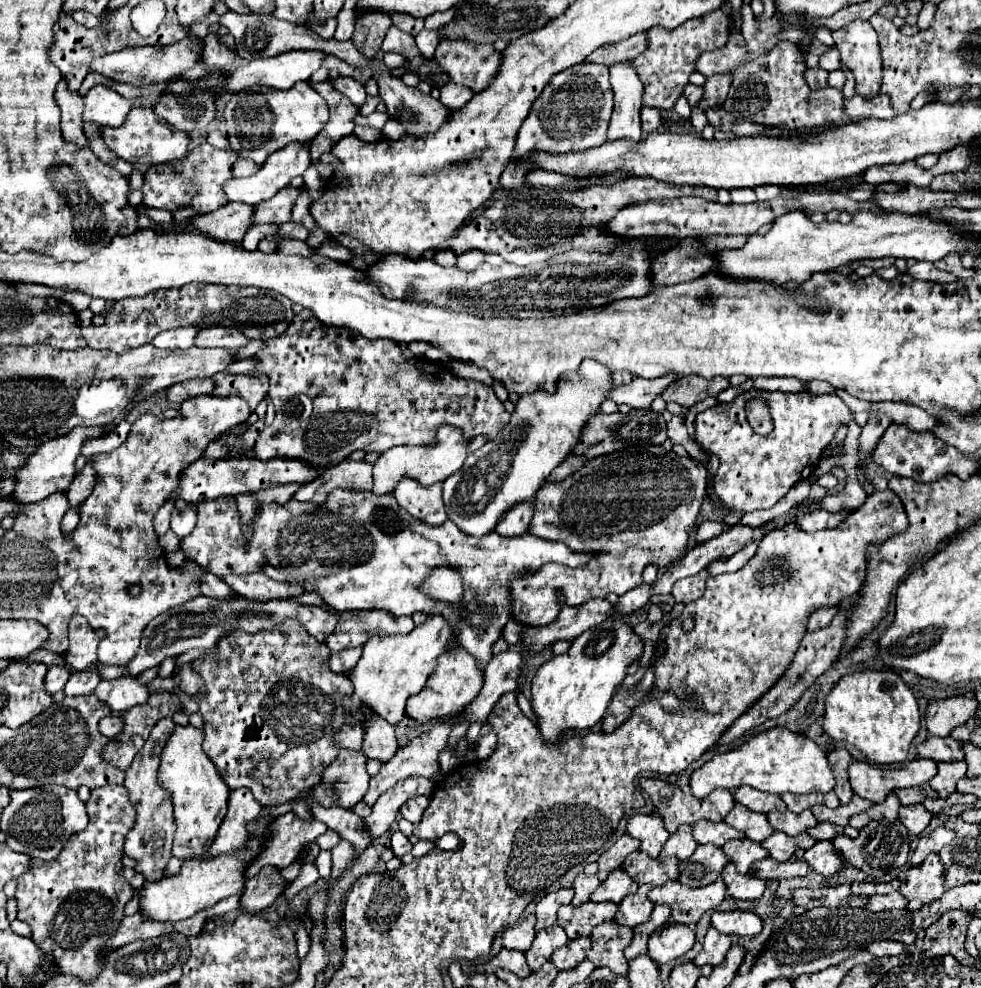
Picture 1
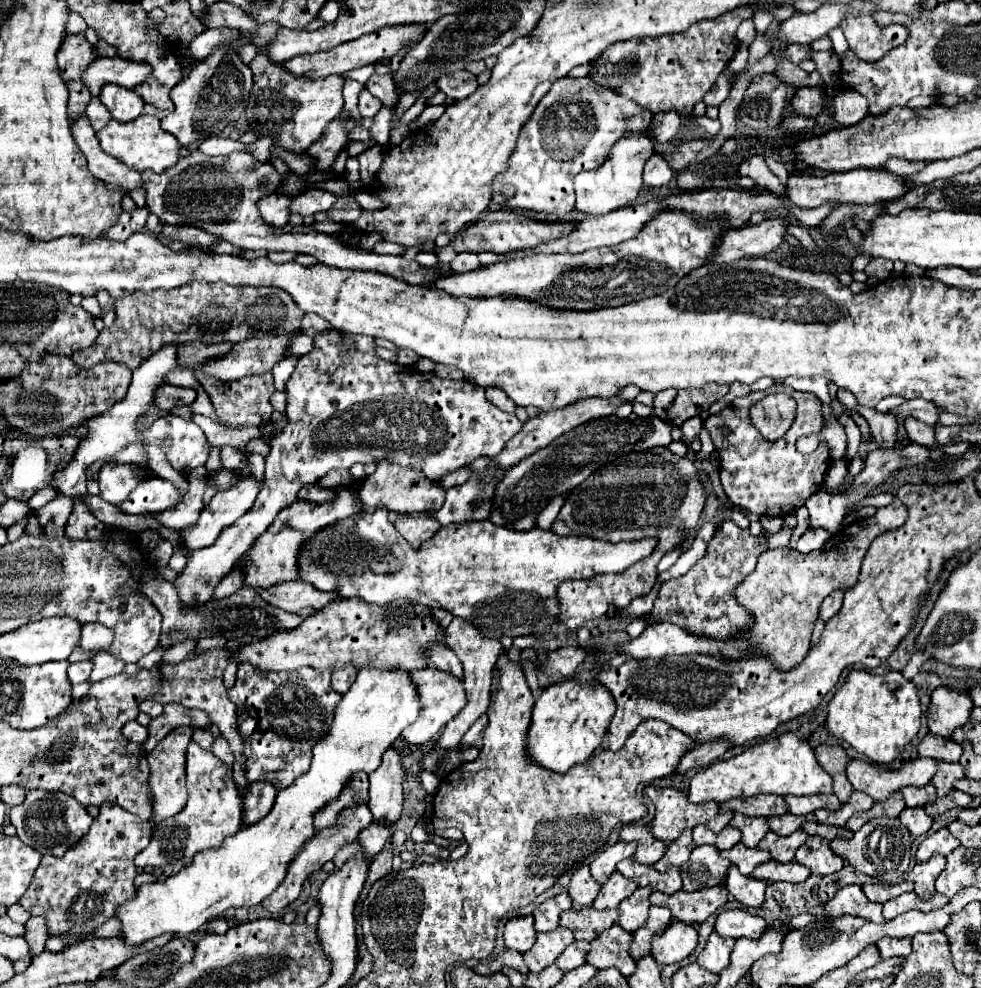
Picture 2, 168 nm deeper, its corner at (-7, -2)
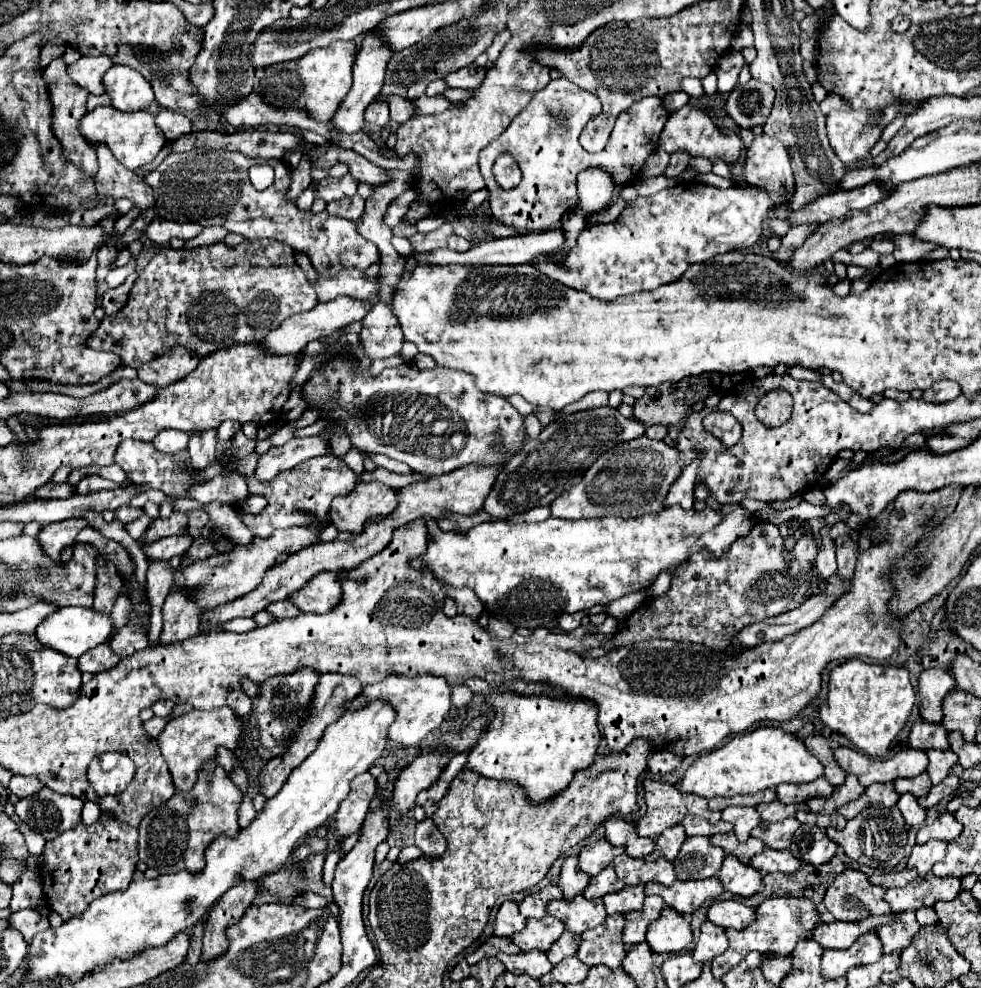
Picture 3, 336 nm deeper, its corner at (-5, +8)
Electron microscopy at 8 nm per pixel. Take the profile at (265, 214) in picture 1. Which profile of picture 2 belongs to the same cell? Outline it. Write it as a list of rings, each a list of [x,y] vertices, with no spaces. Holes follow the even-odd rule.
[[[312,188],[312,190],[304,190],[296,196],[296,200],[292,202],[290,214],[300,214],[300,216],[308,216],[308,214],[316,214],[316,212],[326,212],[332,208],[332,204],[338,200],[338,194],[332,194],[328,190],[322,188]]]

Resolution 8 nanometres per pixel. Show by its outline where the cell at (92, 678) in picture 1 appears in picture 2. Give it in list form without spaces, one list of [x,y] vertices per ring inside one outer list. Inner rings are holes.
[[[100,652],[94,658],[94,670],[90,674],[90,682],[96,682],[96,680],[102,680],[102,678],[120,674],[122,670],[124,670],[124,662],[122,660],[116,660],[116,656],[112,656],[108,652]]]

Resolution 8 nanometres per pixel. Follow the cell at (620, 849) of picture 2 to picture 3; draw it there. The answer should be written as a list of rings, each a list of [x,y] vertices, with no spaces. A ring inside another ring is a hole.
[[[598,840],[594,844],[588,844],[580,852],[580,868],[588,876],[596,876],[600,870],[604,870],[618,854],[622,854],[622,846],[612,846],[608,840]]]

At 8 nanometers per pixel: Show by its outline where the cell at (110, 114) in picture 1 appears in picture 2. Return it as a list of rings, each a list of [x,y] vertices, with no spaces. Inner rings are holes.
[[[106,84],[100,94],[100,102],[110,110],[112,118],[120,122],[134,120],[144,112],[144,100],[140,94],[128,88],[120,88],[118,84]]]

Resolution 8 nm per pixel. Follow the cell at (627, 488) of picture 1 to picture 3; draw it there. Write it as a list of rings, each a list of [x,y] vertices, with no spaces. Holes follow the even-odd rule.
[[[640,436],[636,440],[620,444],[612,452],[602,454],[602,458],[594,462],[590,470],[584,474],[580,484],[562,492],[550,504],[550,510],[554,518],[564,520],[602,516],[636,518],[644,514],[658,514],[658,510],[664,510],[666,494],[670,486],[680,478],[680,474],[682,458],[674,446],[666,446],[664,442]]]

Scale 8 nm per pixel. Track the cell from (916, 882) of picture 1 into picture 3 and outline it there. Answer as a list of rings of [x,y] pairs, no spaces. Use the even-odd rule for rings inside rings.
[[[930,840],[926,844],[916,844],[910,858],[908,858],[908,868],[914,868],[920,878],[930,874],[932,866],[946,856],[946,842],[942,840]]]

